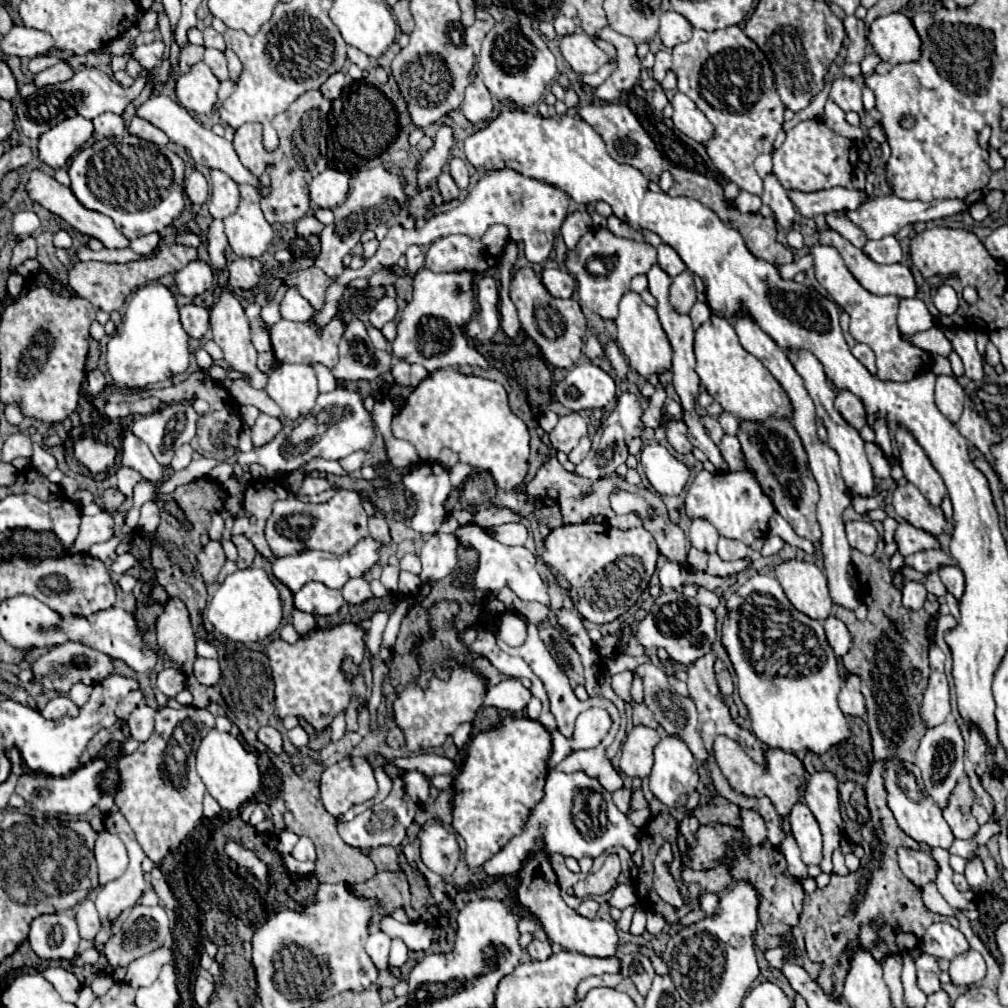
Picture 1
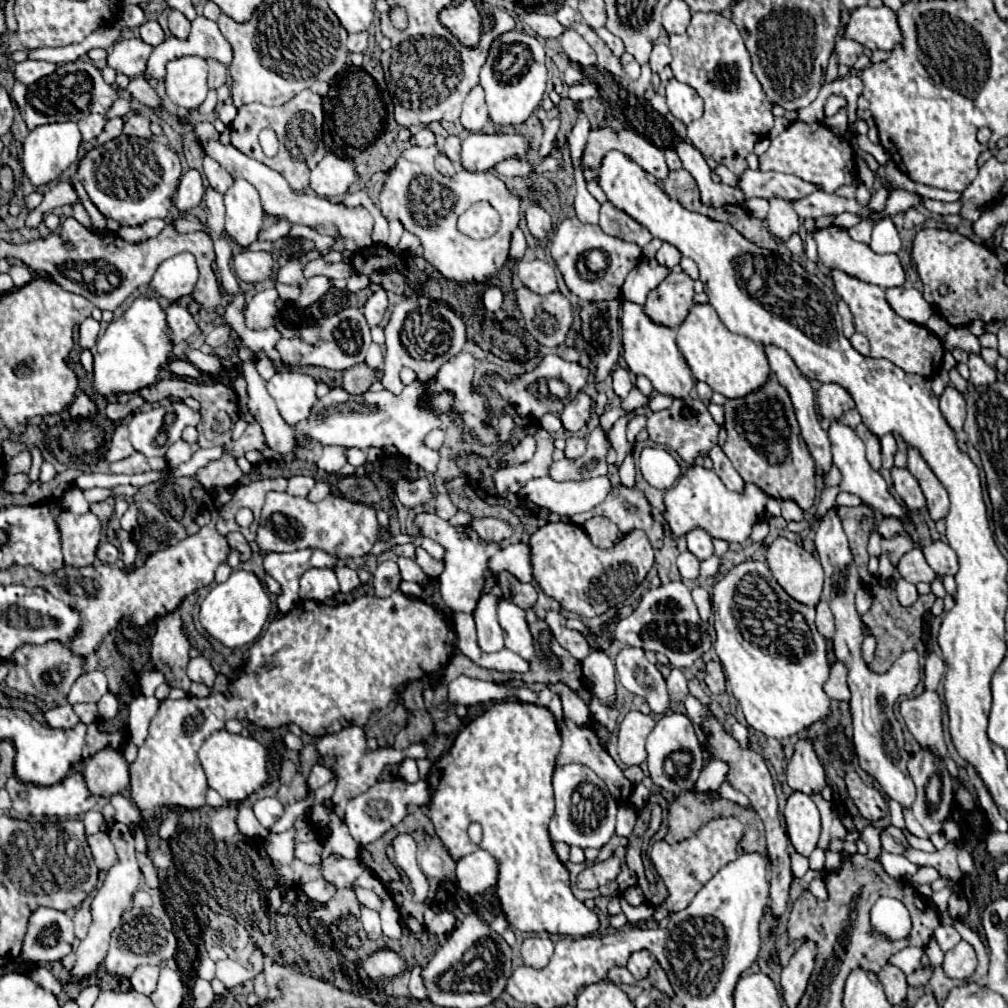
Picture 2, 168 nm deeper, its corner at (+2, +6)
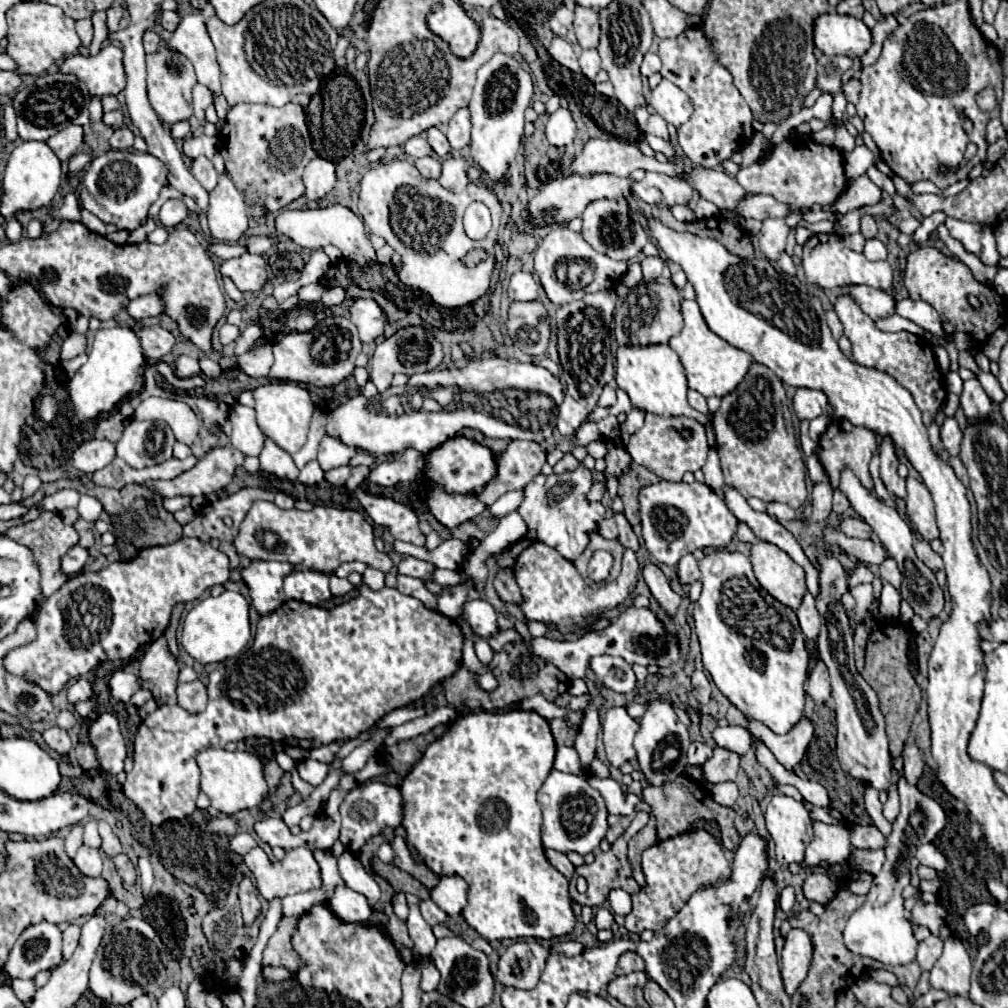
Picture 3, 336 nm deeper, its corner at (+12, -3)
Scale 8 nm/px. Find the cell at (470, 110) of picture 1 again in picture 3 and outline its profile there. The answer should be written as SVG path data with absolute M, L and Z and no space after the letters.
M461 108L455 112L455 116L447 124L447 140L453 150L461 150L471 140L471 116L467 108Z

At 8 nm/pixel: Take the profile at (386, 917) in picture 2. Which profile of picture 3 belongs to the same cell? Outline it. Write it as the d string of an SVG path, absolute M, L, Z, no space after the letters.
M345 850L337 862L339 862L339 872L341 872L345 884L349 888L353 888L355 892L361 892L369 900L371 908L375 910L375 906L381 898L381 892L379 892L379 886L373 880L373 876L369 872L365 872L365 868L361 866L359 858L355 854L351 854L349 850Z

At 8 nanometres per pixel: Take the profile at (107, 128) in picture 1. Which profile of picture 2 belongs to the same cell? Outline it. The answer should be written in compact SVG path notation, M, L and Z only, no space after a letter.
M93 113L93 115L87 115L85 119L81 119L77 125L79 125L79 131L81 131L83 141L93 141L93 139L99 137L99 133L103 131L103 127L105 127L105 117Z

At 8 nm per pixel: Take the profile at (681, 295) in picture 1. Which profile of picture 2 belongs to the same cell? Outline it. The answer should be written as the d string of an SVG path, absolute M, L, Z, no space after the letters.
M669 273L645 301L645 315L665 327L679 327L693 303L693 279L683 273Z

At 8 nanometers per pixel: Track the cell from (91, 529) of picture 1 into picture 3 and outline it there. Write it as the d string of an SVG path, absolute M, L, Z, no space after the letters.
M43 512L37 520L15 526L7 532L9 538L13 538L19 544L25 544L33 550L39 566L41 566L41 588L43 588L43 600L47 600L53 592L57 592L63 584L67 584L69 576L65 576L65 572L61 572L61 556L65 556L65 552L69 552L69 548L73 548L79 542L79 534L73 526L67 526L61 522L59 514L55 512Z

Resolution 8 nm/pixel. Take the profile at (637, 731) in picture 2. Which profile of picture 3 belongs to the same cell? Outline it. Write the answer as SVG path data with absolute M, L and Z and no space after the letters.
M625 708L607 710L603 722L603 742L607 760L613 768L621 768L625 762L635 758L633 738L637 734L639 724L627 714Z

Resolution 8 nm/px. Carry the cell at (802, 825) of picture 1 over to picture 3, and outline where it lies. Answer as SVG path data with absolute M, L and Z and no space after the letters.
M775 794L765 810L767 830L775 842L775 854L781 864L803 862L805 848L813 840L813 820L801 802Z

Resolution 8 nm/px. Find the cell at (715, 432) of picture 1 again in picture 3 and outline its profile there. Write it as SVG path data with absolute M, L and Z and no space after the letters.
M647 414L643 428L631 436L627 452L637 464L653 470L663 480L679 482L685 472L695 472L705 464L709 446L705 438L705 428L697 420L685 416L665 418L657 414Z

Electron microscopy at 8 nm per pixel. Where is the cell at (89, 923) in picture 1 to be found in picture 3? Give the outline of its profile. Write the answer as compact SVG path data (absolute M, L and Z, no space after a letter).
M69 924L65 930L63 930L63 958L67 960L75 948L77 948L77 942L79 942L79 926L77 924Z

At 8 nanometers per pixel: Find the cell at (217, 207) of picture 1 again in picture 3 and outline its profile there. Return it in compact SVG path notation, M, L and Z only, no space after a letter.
M205 156L193 160L193 166L191 166L191 172L193 176L197 178L197 182L207 190L211 192L215 186L217 186L217 180L219 180L219 174L215 172L211 160L207 160Z

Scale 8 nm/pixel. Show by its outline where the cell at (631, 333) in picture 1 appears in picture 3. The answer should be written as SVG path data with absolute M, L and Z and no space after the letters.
M625 344L617 348L617 366L615 380L621 390L625 390L631 402L645 412L653 412L659 416L689 416L701 424L707 424L709 418L697 410L693 410L687 401L688 385L679 356L669 348L669 344L649 344L635 346Z

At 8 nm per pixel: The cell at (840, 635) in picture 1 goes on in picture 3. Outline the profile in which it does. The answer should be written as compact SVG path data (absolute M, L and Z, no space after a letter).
M807 592L803 598L803 604L797 610L797 618L799 618L799 626L803 630L803 634L811 640L815 640L819 636L819 612L815 608L815 598Z

